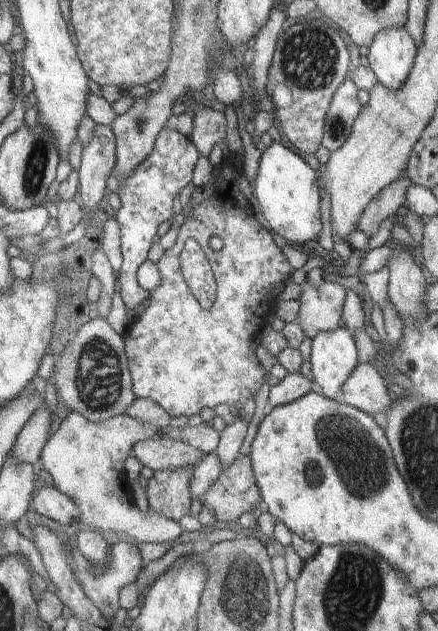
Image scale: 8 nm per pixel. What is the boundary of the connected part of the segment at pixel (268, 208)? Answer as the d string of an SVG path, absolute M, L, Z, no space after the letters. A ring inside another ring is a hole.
M278 139L261 153L258 176L254 180L254 193L260 203L260 210L266 218L266 222L270 224L271 230L287 240L289 245L304 245L310 241L316 241L321 236L322 230L324 230L322 226L323 213L321 212L323 187L321 180L316 179L314 163L302 159L299 154L295 154L286 146L280 144Z

